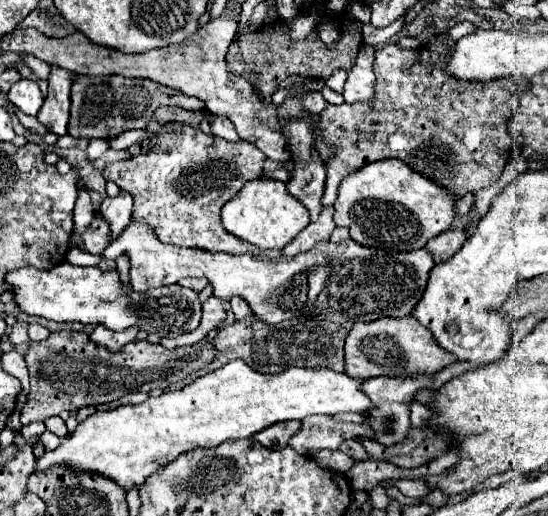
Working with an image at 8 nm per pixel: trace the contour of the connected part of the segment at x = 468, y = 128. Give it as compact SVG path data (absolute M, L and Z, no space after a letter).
M388 44L384 46L382 50L376 52L376 60L374 60L374 74L376 74L376 96L368 102L356 102L356 104L340 104L340 106L332 106L328 104L326 110L322 112L320 116L320 128L322 128L322 134L328 142L334 144L336 148L336 156L332 160L326 162L326 170L328 170L328 178L326 178L326 190L324 190L324 196L322 196L322 204L324 206L332 206L336 202L336 196L338 196L338 186L340 182L348 176L348 174L354 174L358 172L362 166L370 164L370 162L376 162L376 160L384 160L384 158L397 158L406 162L408 166L412 166L414 170L420 170L420 174L432 178L434 182L440 182L444 184L444 188L450 188L454 190L458 196L464 196L466 192L476 192L478 188L486 188L490 184L494 184L498 180L498 176L502 174L504 166L508 164L510 156L512 156L512 140L510 140L510 134L508 134L508 120L510 120L510 114L516 112L516 106L518 106L518 100L520 100L520 94L524 92L524 86L528 86L528 80L526 84L516 78L516 76L502 76L502 78L496 78L492 82L470 82L470 80L462 80L462 78L456 78L456 76L450 76L446 72L446 66L452 58L452 48L446 52L446 54L440 54L440 52L434 52L430 48L414 48L414 50L402 50L398 48L396 44Z

